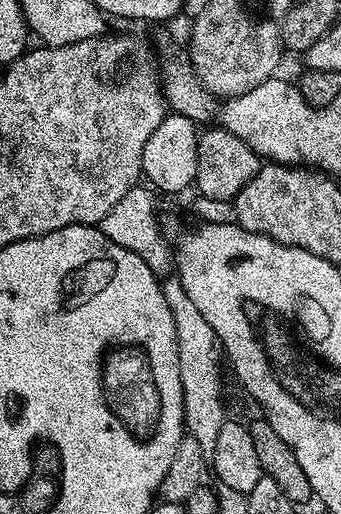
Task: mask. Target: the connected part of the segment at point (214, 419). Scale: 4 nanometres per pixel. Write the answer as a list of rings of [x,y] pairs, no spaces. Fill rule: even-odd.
[[[163,279],[162,289],[164,298],[168,298],[172,318],[176,322],[180,382],[186,411],[185,431],[193,436],[196,442],[200,442],[203,453],[210,454],[216,446],[216,436],[220,426],[228,416],[225,406],[222,405],[222,364],[224,368],[222,346],[212,326],[208,326],[208,321],[201,316],[200,310],[196,310],[196,305],[190,301],[188,293],[179,280]]]

